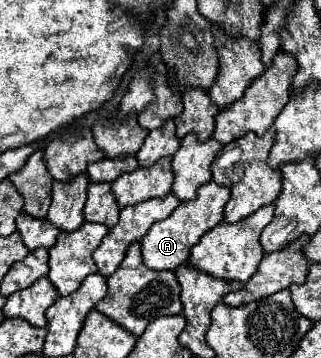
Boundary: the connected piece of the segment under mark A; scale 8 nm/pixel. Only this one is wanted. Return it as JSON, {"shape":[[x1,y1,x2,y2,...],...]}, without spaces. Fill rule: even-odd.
{"shape":[[210,181,198,189,198,197,194,201,180,203,168,219,154,223,150,227,152,231,148,231,140,241,144,265,154,271,162,271,162,269,174,271,184,261,188,261,190,249,200,241,200,237,224,219,222,213,224,213,224,205,228,203,228,197,230,197,230,191,226,187,220,187,214,181]]}

